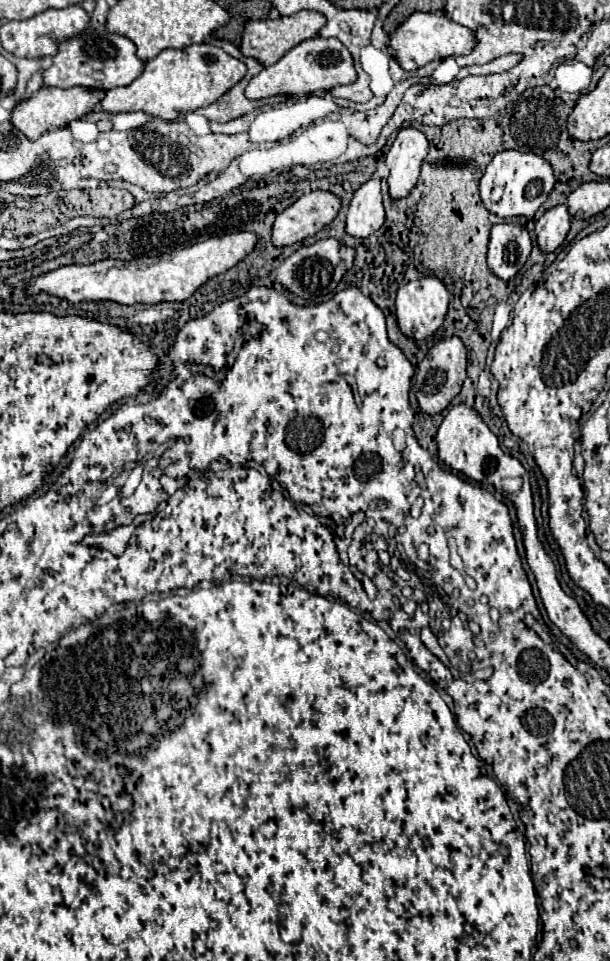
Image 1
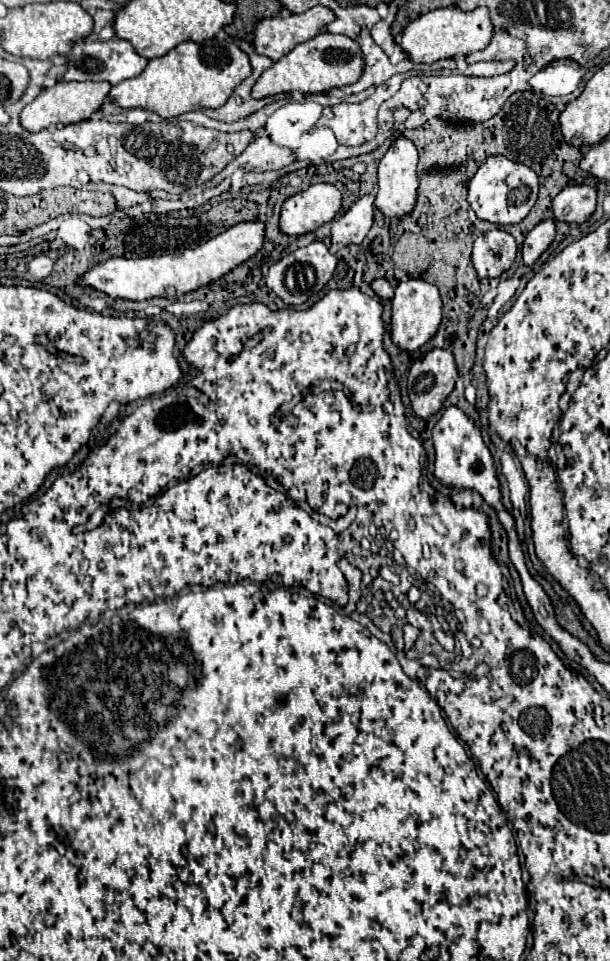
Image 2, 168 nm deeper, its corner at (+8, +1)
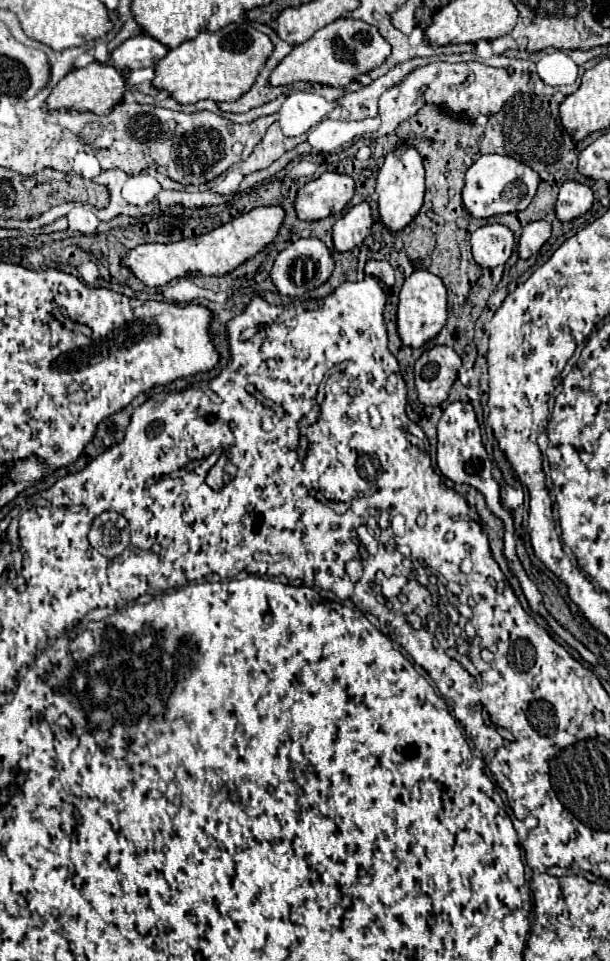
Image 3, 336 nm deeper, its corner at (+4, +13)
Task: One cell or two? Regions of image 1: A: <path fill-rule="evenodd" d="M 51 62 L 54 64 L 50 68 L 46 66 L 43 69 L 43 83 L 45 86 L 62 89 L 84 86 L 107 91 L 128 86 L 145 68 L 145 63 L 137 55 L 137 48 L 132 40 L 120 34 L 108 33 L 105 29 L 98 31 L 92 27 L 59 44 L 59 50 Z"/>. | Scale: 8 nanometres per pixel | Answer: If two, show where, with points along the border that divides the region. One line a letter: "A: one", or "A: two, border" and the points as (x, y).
A: one

